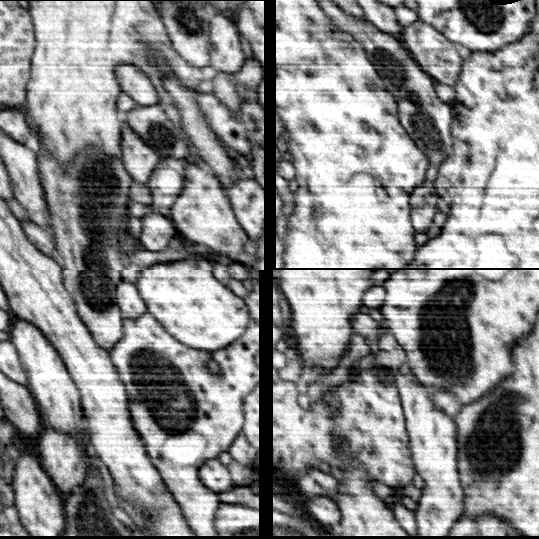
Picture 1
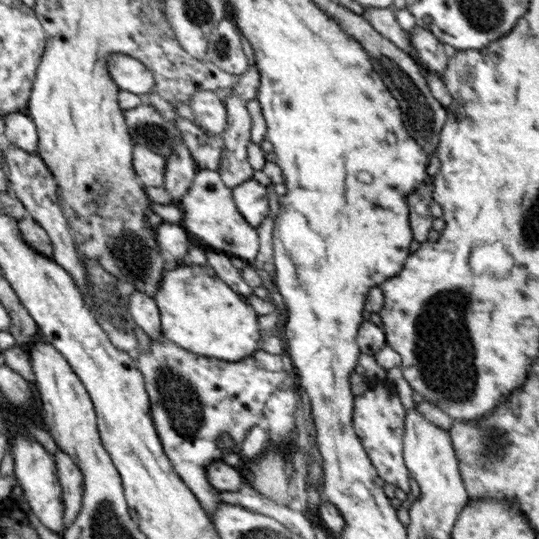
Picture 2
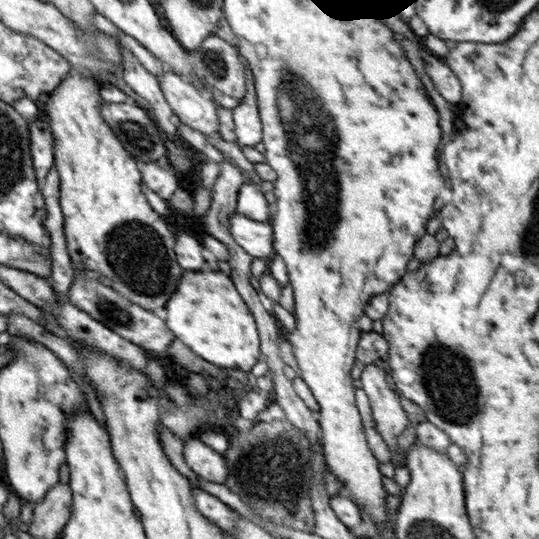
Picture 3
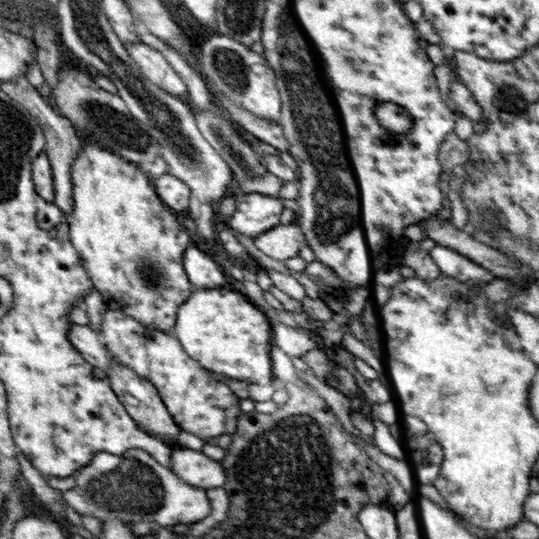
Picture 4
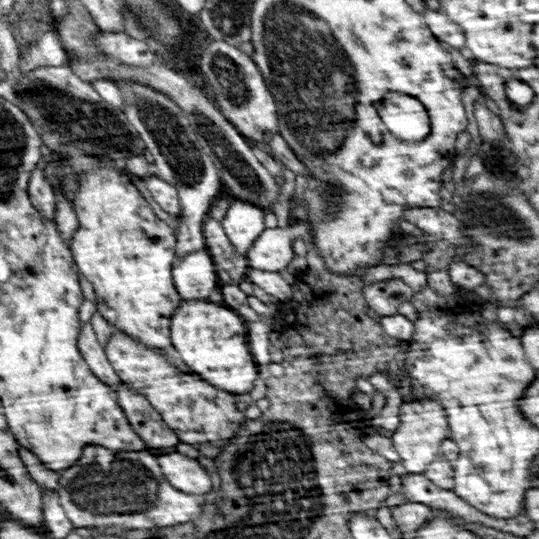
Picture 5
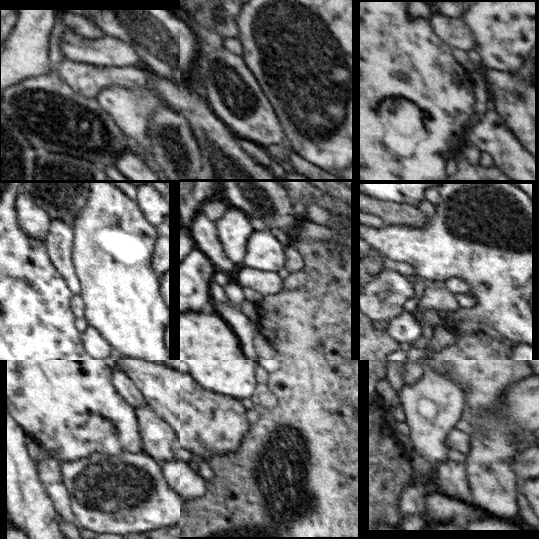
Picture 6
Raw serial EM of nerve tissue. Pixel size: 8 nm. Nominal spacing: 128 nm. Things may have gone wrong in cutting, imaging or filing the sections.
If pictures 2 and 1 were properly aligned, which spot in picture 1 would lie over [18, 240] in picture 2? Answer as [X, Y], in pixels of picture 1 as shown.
[12, 240]

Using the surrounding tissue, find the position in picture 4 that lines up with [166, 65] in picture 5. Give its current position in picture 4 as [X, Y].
[172, 64]

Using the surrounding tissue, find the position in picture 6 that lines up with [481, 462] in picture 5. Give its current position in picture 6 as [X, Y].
[490, 453]

